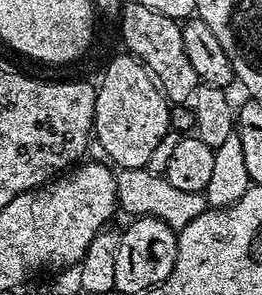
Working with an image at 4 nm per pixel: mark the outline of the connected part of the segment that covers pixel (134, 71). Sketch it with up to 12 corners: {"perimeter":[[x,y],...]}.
{"perimeter":[[129,52],[97,83],[93,137],[140,170],[172,130],[171,103]]}

